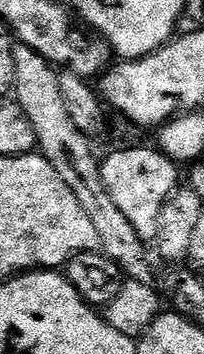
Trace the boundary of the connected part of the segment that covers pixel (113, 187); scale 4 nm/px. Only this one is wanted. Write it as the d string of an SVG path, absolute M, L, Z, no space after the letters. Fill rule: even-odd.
M130 146L127 150L118 150L107 158L103 157L100 162L104 188L108 188L108 196L116 200L120 212L128 216L132 228L136 228L136 232L144 240L154 239L156 228L160 224L160 208L164 208L166 201L180 186L179 163L162 153L161 149L153 149L149 150L146 146Z

